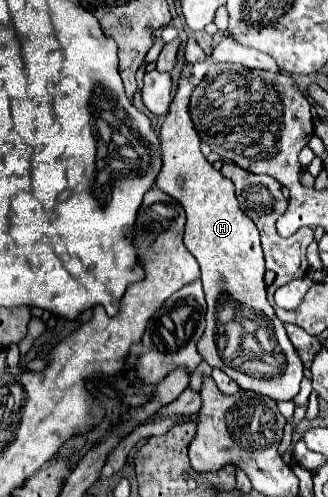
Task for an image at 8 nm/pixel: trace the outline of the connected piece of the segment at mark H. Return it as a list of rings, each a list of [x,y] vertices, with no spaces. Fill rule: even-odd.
[[[186,62],[184,72],[178,84],[176,98],[170,104],[170,112],[164,118],[160,138],[162,138],[162,172],[156,180],[156,186],[164,190],[166,194],[174,196],[186,210],[186,232],[184,232],[184,244],[192,252],[192,256],[198,260],[200,270],[202,270],[202,284],[204,284],[204,294],[208,302],[208,312],[206,312],[206,330],[204,336],[198,342],[198,352],[200,356],[212,366],[224,370],[242,390],[252,390],[264,396],[270,396],[272,400],[292,400],[298,390],[300,382],[304,378],[302,370],[304,364],[296,352],[296,348],[290,344],[290,338],[286,334],[284,322],[280,320],[266,300],[266,284],[264,284],[264,256],[260,248],[260,236],[256,224],[240,210],[238,200],[234,196],[234,184],[224,178],[220,172],[212,168],[212,164],[204,158],[200,152],[200,140],[198,134],[194,132],[194,126],[190,124],[188,116],[188,102],[190,102],[190,92],[194,86],[188,80],[192,66]],[[220,300],[230,300],[238,302],[242,306],[248,306],[252,310],[262,312],[266,318],[272,320],[274,324],[274,334],[280,344],[280,350],[286,356],[286,372],[278,378],[252,378],[248,374],[242,374],[230,366],[226,366],[218,354],[216,348],[216,310]]]

